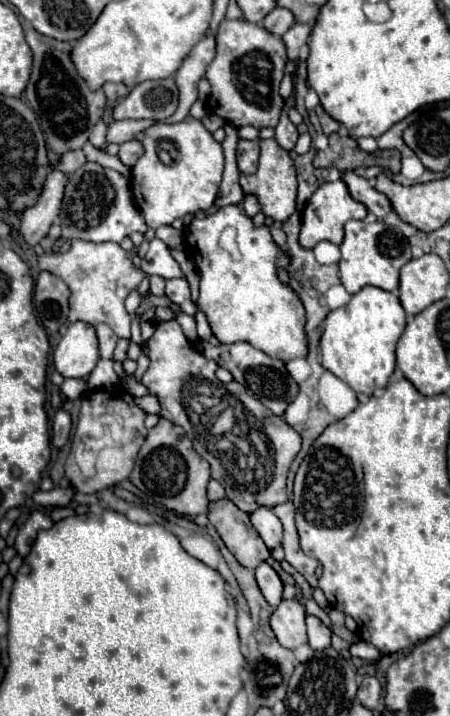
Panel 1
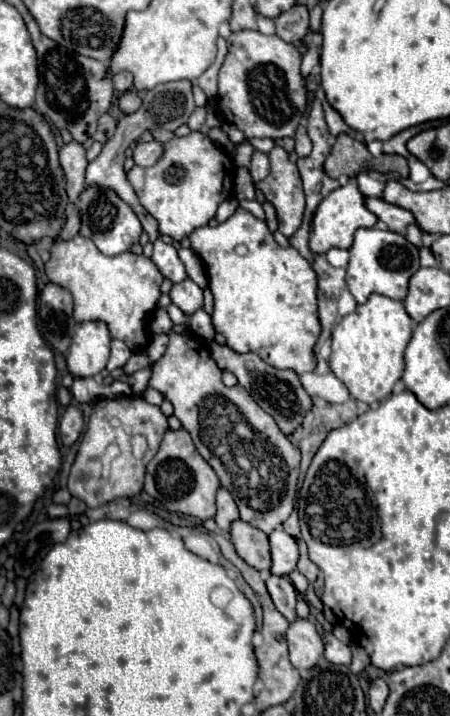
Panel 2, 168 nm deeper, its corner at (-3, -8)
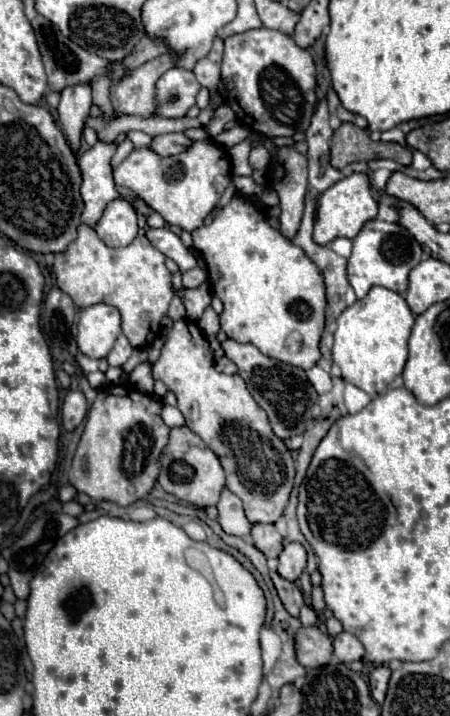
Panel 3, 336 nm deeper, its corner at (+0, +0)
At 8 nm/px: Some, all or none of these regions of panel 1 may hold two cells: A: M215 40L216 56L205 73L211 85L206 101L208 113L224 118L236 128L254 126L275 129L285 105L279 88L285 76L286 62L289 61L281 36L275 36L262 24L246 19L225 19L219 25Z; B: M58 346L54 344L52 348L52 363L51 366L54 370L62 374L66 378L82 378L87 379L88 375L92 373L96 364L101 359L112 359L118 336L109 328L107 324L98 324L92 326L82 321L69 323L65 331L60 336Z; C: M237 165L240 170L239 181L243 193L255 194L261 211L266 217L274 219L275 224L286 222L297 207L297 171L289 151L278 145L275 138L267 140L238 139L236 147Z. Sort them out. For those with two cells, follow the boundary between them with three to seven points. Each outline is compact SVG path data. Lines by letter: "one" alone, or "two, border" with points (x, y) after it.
A: one
B: two, border (95, 327), (98, 352), (101, 358)
C: two, border (259, 139), (260, 153), (256, 171), (251, 174), (241, 174)

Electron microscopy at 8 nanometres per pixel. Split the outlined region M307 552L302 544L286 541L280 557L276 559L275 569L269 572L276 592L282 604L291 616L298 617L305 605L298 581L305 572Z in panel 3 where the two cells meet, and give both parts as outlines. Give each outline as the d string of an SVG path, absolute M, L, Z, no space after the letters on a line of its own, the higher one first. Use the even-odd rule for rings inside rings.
M286 541L280 557L276 559L275 570L285 580L298 583L300 575L305 572L307 552L302 544Z
M271 569L269 573L285 610L287 610L291 616L298 617L301 608L305 605L305 599L303 598L298 583L285 580L275 569Z

